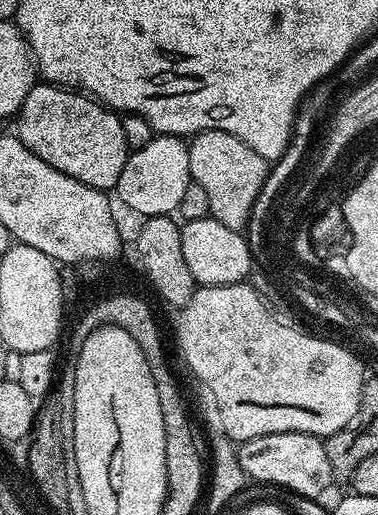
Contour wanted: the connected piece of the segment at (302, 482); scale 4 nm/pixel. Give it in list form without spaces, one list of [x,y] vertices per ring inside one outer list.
[[[279,432],[271,436],[252,438],[250,442],[240,443],[237,455],[241,461],[243,472],[253,481],[270,482],[273,486],[286,486],[294,490],[294,495],[303,498],[317,498],[328,488],[333,478],[331,464],[327,460],[324,441],[315,434],[300,434],[299,432]]]

